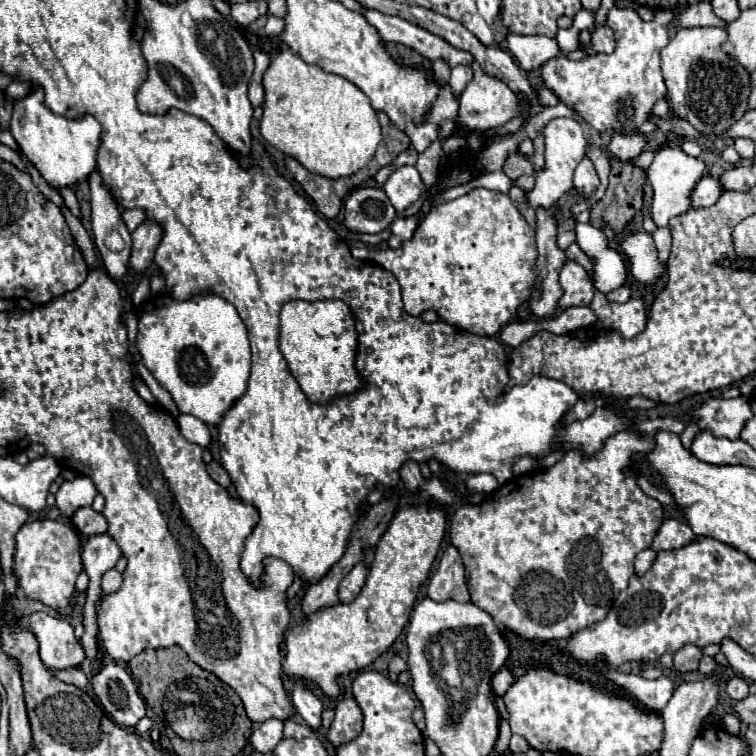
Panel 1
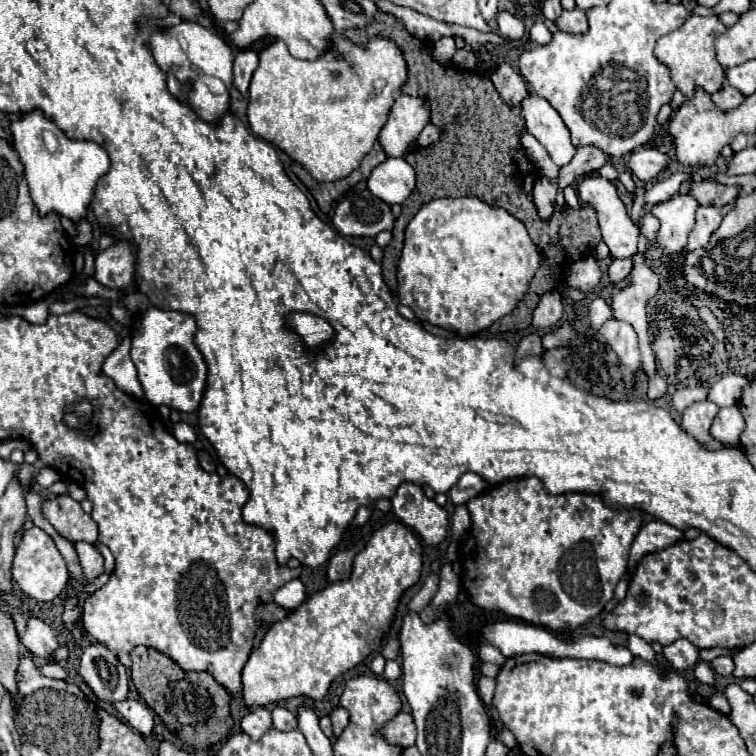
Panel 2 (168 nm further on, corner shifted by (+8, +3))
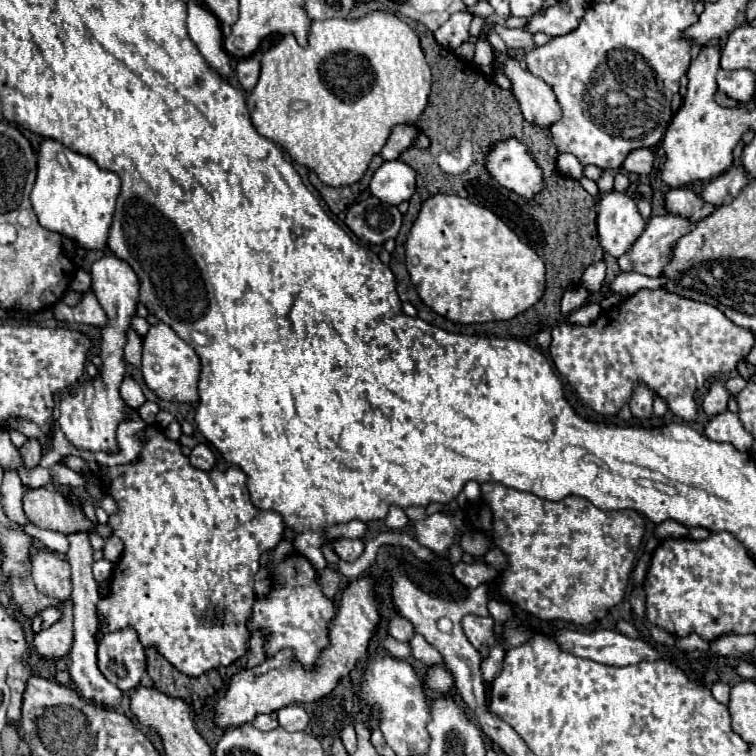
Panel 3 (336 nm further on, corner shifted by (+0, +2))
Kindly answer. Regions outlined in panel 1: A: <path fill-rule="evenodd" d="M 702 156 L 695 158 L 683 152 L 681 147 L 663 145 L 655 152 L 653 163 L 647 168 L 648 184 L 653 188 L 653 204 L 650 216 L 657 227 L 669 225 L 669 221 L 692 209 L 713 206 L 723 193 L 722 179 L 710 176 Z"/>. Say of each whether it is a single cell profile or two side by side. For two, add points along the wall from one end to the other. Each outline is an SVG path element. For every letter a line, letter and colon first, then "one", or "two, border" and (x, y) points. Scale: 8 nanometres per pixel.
A: two, border (707, 173), (694, 187), (690, 202), (692, 208)

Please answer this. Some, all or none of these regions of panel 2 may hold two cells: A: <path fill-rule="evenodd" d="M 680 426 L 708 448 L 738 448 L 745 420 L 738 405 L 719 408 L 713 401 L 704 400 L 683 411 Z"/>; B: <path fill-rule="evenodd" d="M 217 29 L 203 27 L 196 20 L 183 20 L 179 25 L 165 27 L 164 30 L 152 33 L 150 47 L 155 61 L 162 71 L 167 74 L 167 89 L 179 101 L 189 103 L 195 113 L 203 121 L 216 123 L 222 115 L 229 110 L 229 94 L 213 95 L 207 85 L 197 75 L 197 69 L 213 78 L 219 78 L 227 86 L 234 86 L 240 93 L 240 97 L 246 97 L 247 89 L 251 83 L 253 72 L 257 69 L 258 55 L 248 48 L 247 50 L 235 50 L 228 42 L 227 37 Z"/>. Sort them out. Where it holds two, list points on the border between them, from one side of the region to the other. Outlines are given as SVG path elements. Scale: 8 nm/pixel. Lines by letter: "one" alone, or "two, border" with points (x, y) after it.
A: two, border (720, 408), (712, 419), (709, 433), (725, 445)
B: two, border (235, 50), (232, 59), (232, 85)

